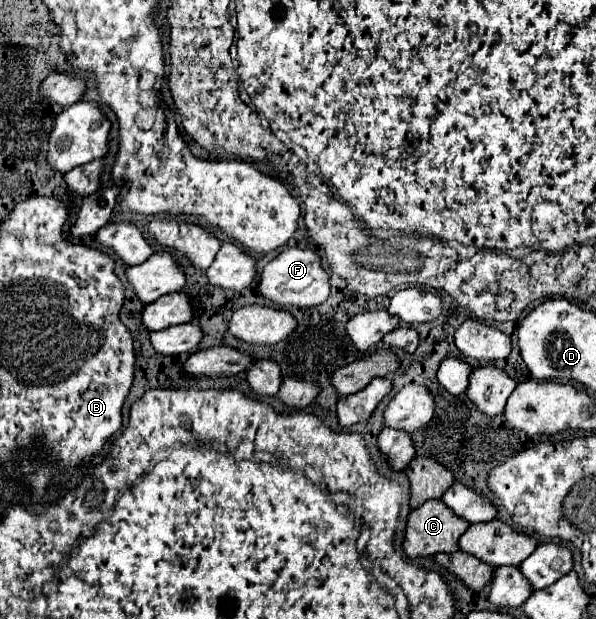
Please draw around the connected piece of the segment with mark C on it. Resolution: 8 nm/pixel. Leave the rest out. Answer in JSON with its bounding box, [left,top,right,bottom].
[403,500,469,558]

